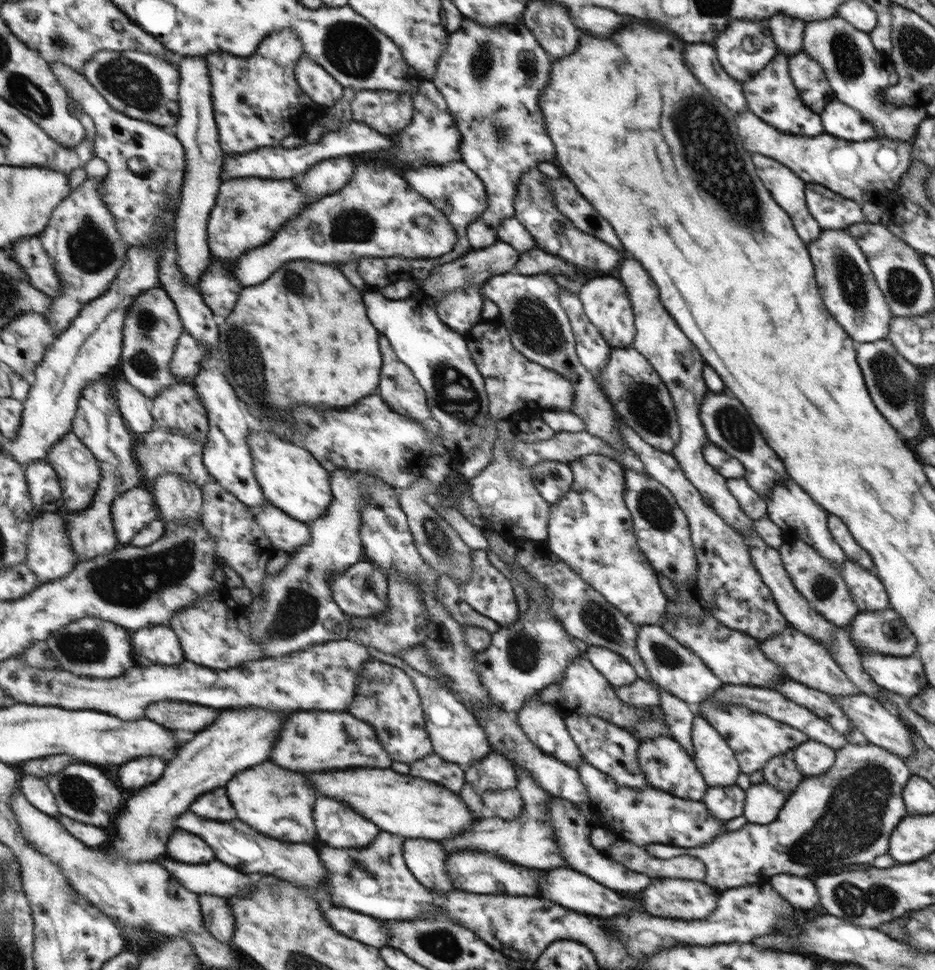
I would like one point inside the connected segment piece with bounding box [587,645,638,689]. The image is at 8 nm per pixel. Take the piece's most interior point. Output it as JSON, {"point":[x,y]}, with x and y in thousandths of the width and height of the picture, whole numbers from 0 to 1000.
{"point":[662,692]}

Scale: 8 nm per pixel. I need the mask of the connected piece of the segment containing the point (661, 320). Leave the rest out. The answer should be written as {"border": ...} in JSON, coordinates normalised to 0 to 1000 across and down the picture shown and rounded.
{"border":[[[666,268],[661,285],[675,309],[679,328],[680,344],[676,357],[693,370],[720,410],[727,441],[727,455],[718,470],[723,472],[727,485],[749,507],[753,518],[770,531],[779,542],[785,543],[799,561],[803,548],[806,547],[806,537],[790,524],[790,518],[781,507],[778,493],[770,491],[755,474],[754,465],[760,459],[760,454],[756,451],[756,443],[753,442],[751,430],[748,428],[752,410],[758,402],[755,390],[752,388],[755,372],[743,354],[728,341],[723,331],[710,318],[705,308],[702,292],[681,268]]]}

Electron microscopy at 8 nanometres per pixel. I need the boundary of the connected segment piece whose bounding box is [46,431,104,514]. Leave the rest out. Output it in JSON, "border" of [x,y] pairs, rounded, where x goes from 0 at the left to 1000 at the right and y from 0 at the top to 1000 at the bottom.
{"border":[[[79,444],[60,458],[49,475],[62,487],[68,505],[71,527],[75,527],[74,530],[77,530],[77,527],[93,527],[101,522],[107,498],[111,495],[110,476]]]}

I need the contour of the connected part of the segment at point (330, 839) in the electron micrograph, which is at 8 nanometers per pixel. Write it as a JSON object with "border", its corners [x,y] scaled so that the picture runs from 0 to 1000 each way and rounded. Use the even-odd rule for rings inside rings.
{"border":[[[342,819],[337,831],[341,864],[357,874],[373,875],[394,872],[404,862],[404,851],[387,843],[379,833]]]}

